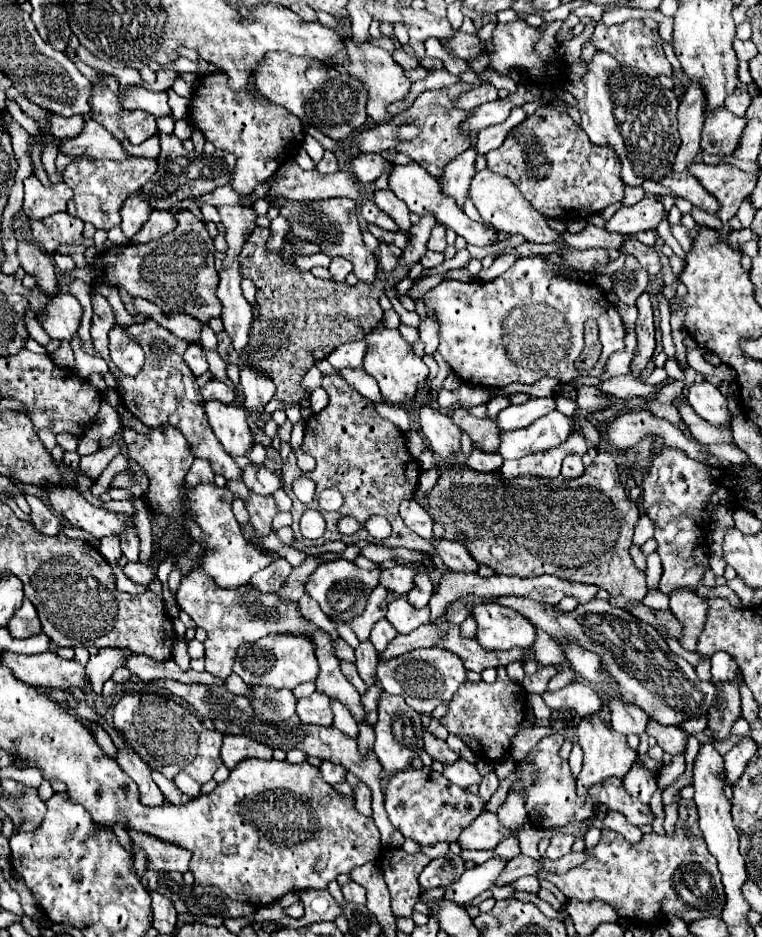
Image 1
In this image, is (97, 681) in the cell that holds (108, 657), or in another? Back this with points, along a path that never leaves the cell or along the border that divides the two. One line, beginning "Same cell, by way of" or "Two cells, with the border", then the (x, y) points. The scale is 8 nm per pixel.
Same cell, by way of (98, 669)

